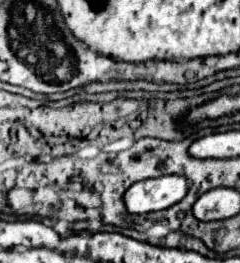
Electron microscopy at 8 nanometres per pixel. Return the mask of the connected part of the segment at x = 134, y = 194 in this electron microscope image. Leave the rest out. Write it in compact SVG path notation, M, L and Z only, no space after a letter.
M160 176L132 184L124 192L124 204L130 214L148 214L166 210L186 196L184 176Z

